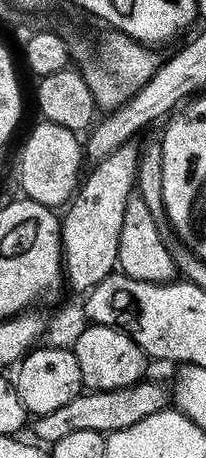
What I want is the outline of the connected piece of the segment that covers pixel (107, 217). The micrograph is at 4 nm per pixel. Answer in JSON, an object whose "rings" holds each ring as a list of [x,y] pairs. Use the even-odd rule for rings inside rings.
{"rings":[[[130,141],[98,160],[93,172],[84,176],[61,219],[61,249],[63,275],[75,290],[81,293],[93,287],[118,270],[119,233],[123,230],[123,215],[127,201],[134,198],[137,185],[137,166],[141,160],[138,144]]]}

